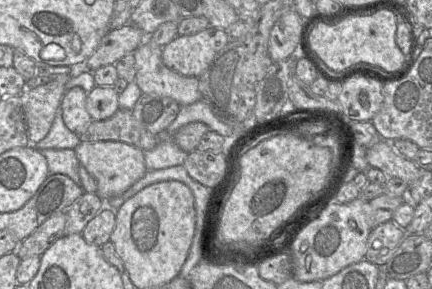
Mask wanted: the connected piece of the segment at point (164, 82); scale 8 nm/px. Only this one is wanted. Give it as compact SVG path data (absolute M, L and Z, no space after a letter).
M146 38L133 55L136 60L135 82L142 93L169 97L181 106L201 99L198 78L168 68L162 60L162 46Z

